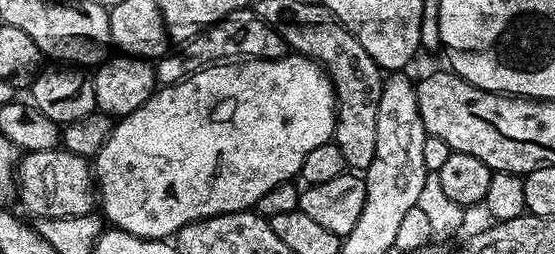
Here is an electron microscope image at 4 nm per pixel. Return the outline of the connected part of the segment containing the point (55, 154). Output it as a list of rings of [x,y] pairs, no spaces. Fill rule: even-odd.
[[[67,149],[26,153],[17,164],[17,200],[34,219],[79,217],[96,209],[96,182],[87,158],[72,155]]]

